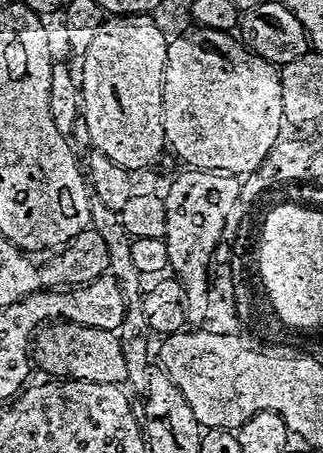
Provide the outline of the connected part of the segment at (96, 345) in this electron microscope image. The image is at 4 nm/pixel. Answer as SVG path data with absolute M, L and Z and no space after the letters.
M61 324L54 325L51 329L43 328L33 338L32 361L37 368L39 365L46 375L54 379L95 381L109 385L122 385L127 380L128 367L117 332L109 329L93 329L87 325Z

